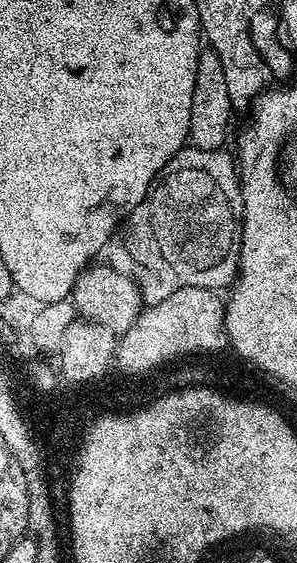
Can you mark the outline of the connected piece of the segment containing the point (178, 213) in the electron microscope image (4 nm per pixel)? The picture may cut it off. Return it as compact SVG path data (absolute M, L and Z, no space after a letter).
M187 145L151 183L154 215L150 219L154 219L154 235L162 243L162 259L142 259L142 251L126 251L126 263L138 271L134 282L147 304L164 301L168 293L176 293L174 287L226 289L237 279L242 244L242 181L235 160L226 153Z

